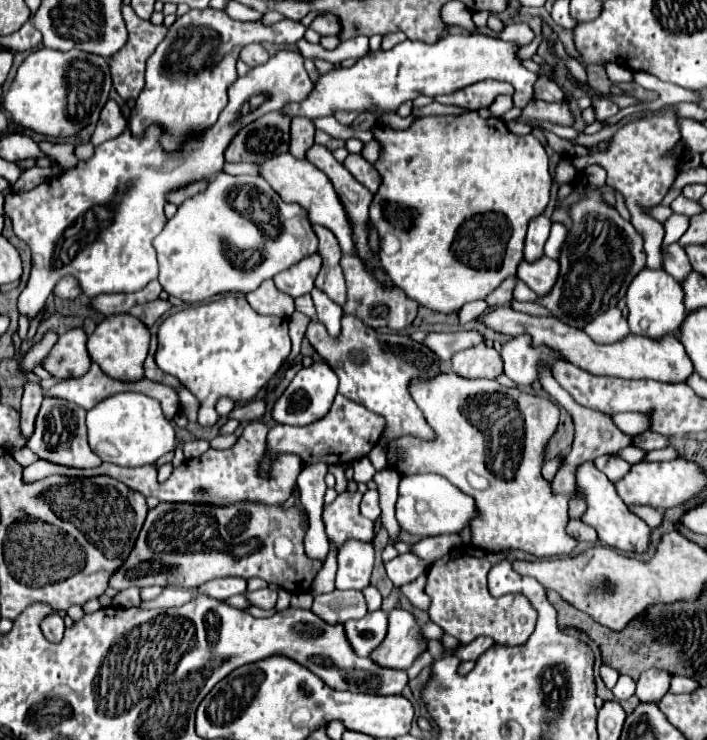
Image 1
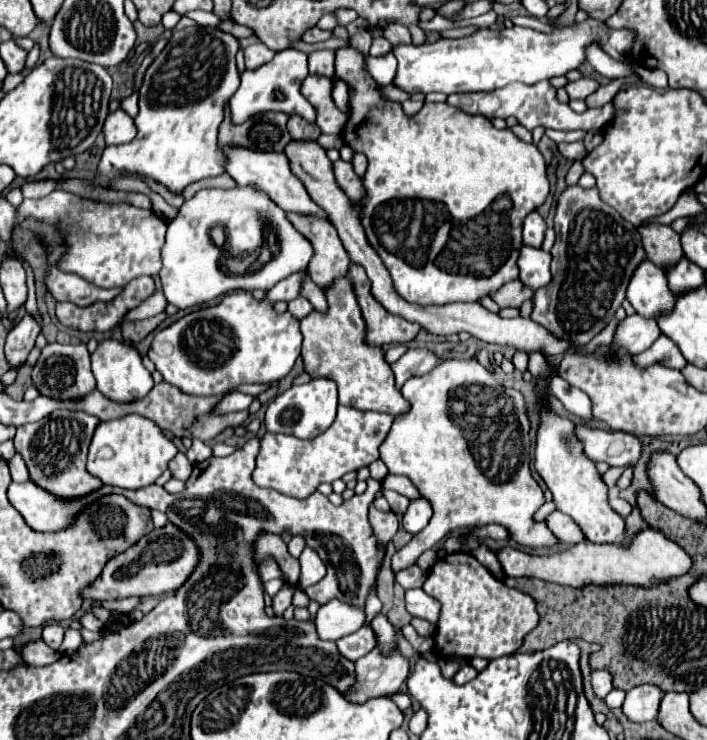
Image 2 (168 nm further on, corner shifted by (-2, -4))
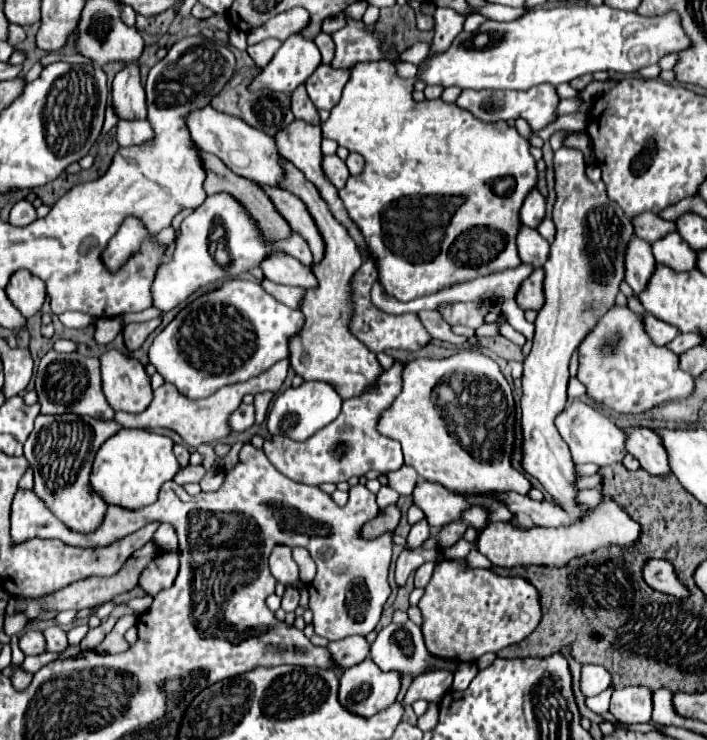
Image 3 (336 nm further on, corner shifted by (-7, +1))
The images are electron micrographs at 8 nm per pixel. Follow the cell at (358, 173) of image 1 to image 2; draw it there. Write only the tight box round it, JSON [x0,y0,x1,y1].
[333,161,365,201]

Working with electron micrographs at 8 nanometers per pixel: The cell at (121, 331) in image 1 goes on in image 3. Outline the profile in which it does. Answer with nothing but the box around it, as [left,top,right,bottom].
[100,348,152,412]

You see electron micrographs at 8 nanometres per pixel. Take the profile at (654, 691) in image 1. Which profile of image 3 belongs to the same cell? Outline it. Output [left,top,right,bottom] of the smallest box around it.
[610,686,652,724]

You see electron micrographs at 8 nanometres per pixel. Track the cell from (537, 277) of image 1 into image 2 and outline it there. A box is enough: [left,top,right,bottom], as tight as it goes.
[519,245,551,289]

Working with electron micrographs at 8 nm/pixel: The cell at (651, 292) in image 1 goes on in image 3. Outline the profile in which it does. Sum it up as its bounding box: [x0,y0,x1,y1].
[626,238,656,294]

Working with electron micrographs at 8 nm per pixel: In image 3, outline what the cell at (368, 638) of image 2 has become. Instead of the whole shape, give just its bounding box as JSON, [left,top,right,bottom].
[328,636,370,668]

